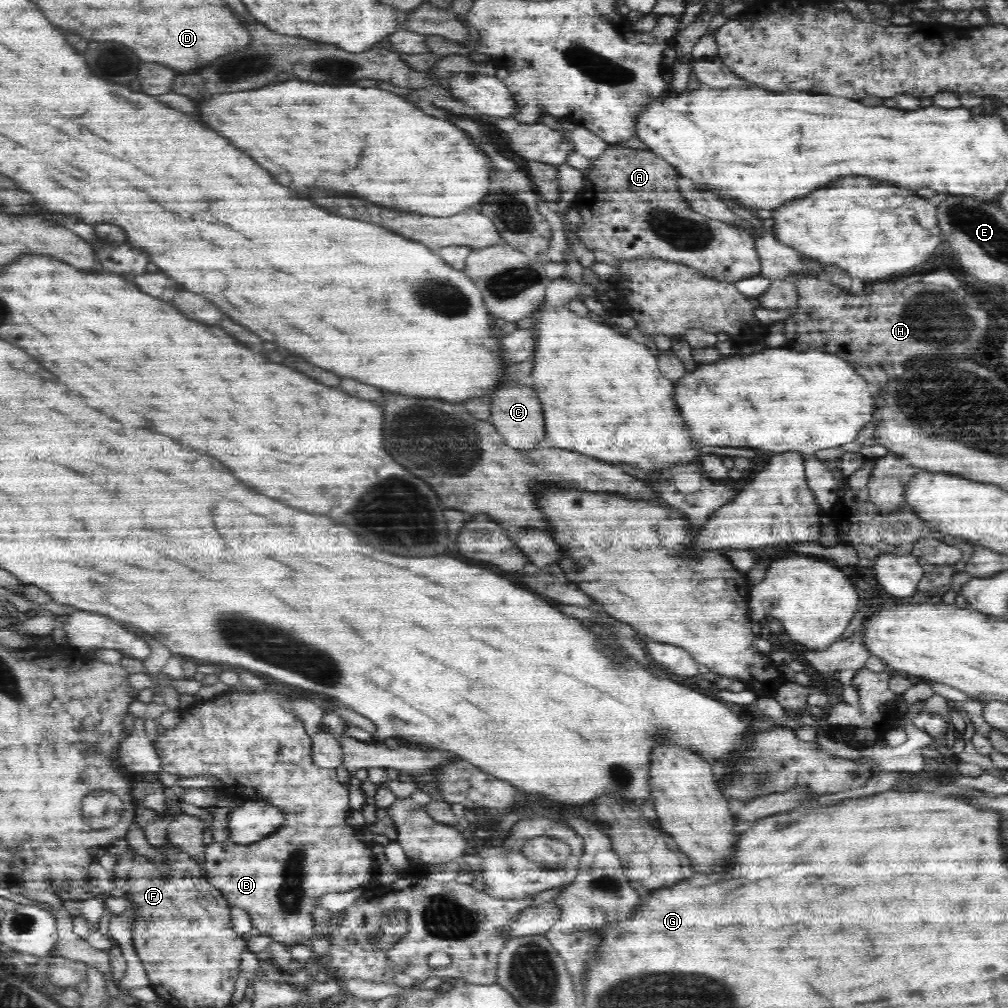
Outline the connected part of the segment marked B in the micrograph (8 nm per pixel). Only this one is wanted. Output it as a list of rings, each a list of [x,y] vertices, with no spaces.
[[[223,692],[218,693],[214,699],[204,700],[200,703],[195,703],[190,707],[180,711],[180,722],[172,728],[166,728],[162,734],[157,734],[154,738],[153,746],[158,755],[159,768],[176,776],[176,778],[192,778],[193,776],[202,776],[202,774],[216,776],[221,782],[220,791],[228,795],[230,798],[242,798],[243,800],[260,799],[261,801],[270,801],[284,809],[287,813],[286,825],[280,826],[276,832],[272,832],[268,836],[261,838],[253,843],[242,844],[236,842],[230,838],[222,841],[213,841],[208,844],[204,844],[203,864],[210,881],[214,886],[218,886],[220,891],[226,895],[228,901],[232,906],[238,906],[250,916],[252,922],[251,928],[254,928],[260,936],[265,938],[272,938],[274,942],[279,942],[286,946],[288,950],[292,950],[294,946],[298,944],[309,945],[310,940],[315,934],[317,934],[317,927],[312,923],[311,913],[314,910],[313,898],[318,894],[324,894],[324,892],[350,892],[350,890],[356,890],[356,888],[371,886],[373,881],[380,876],[378,874],[378,868],[374,866],[374,860],[372,860],[372,854],[370,854],[370,848],[366,844],[362,844],[362,841],[356,840],[352,834],[355,834],[356,830],[351,826],[344,823],[344,818],[348,816],[350,807],[348,805],[349,789],[347,785],[342,784],[336,775],[336,771],[333,768],[320,768],[314,766],[310,760],[310,744],[312,738],[310,738],[304,729],[302,721],[298,721],[294,718],[294,715],[290,713],[290,701],[287,701],[285,696],[279,696],[279,694],[270,694],[270,692],[262,692],[256,695],[248,695],[245,693],[232,693]]]

